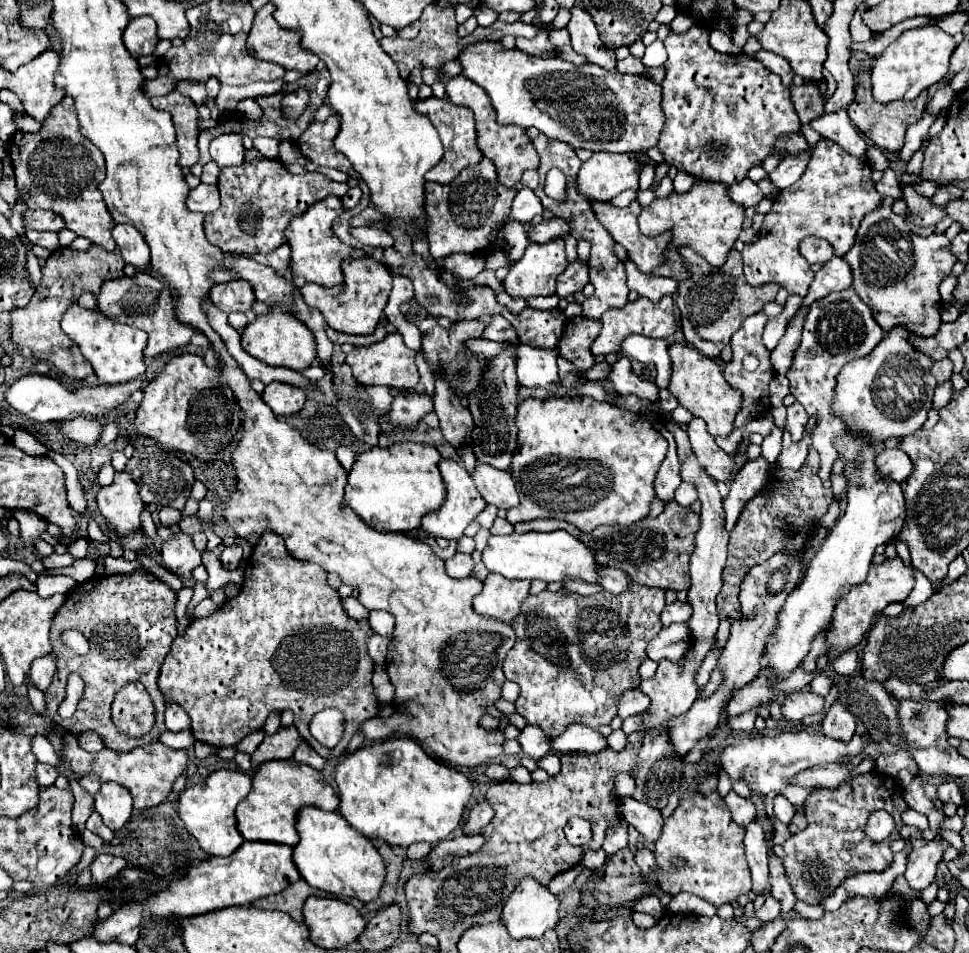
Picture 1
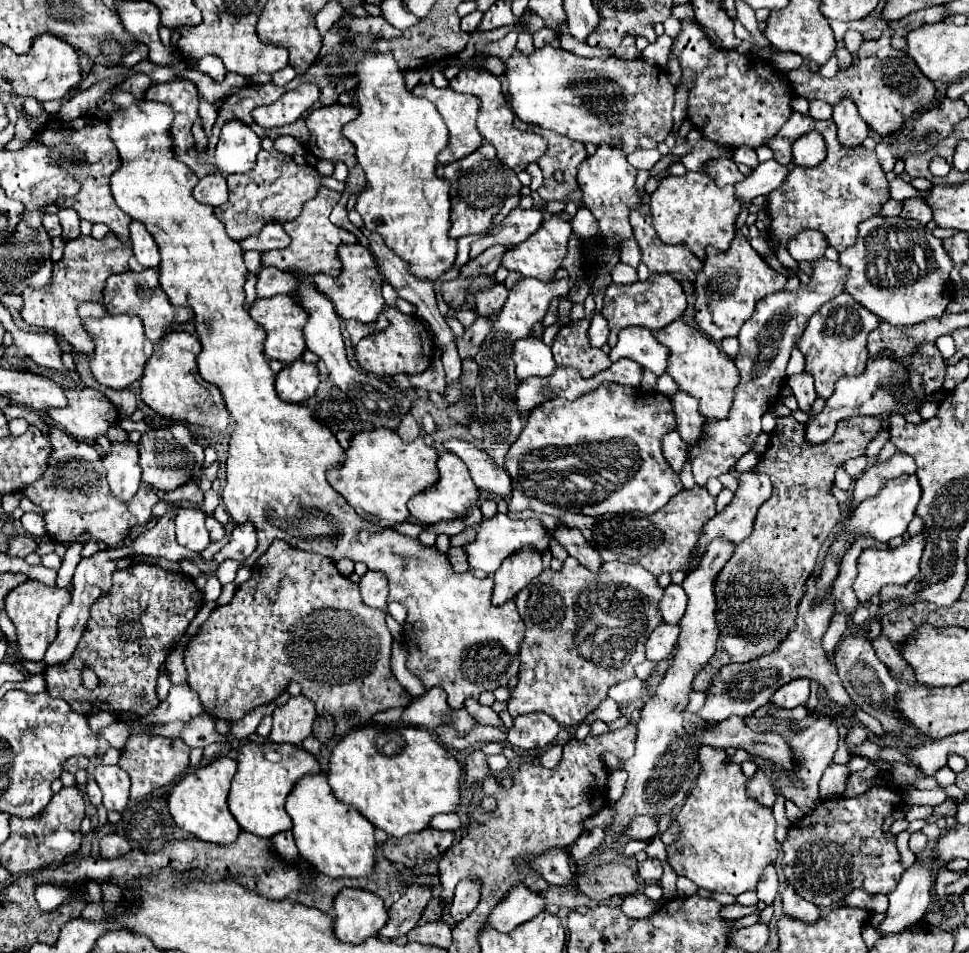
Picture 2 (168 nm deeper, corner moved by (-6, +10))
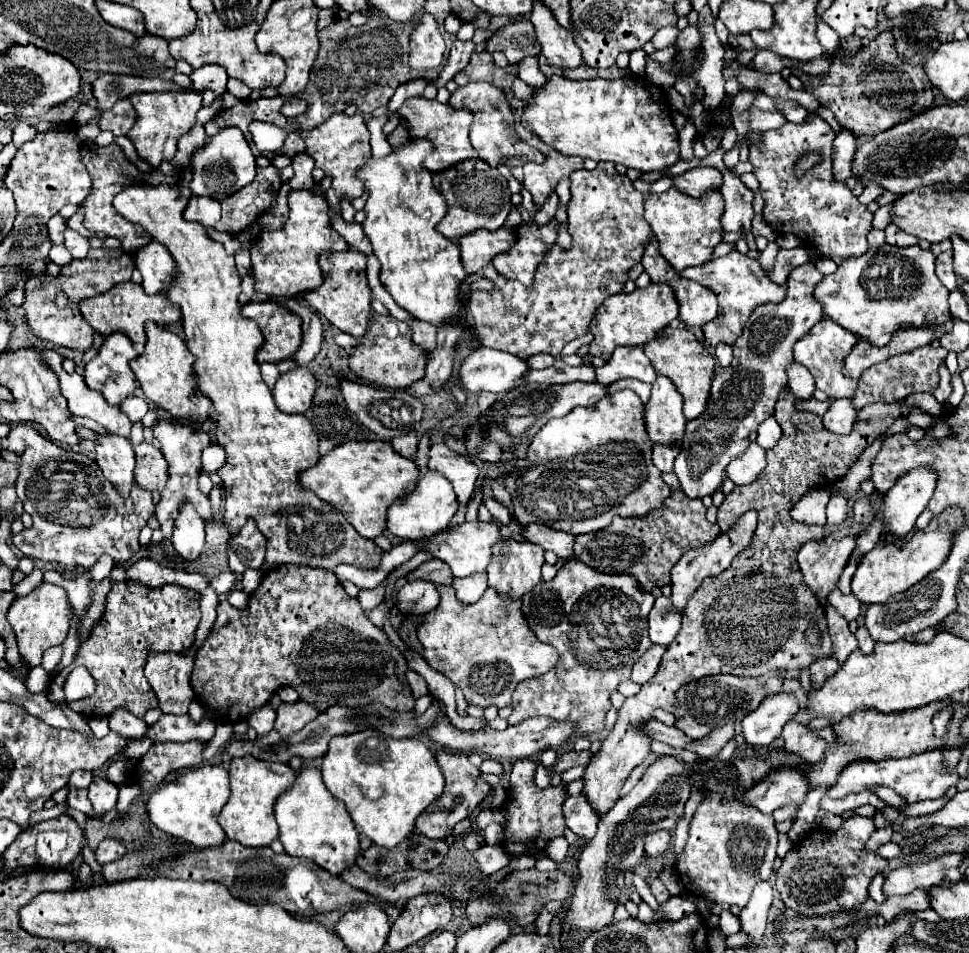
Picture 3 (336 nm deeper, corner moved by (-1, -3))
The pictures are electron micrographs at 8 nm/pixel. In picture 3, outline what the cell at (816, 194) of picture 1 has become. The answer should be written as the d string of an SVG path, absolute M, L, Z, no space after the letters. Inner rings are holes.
M809 115L805 123L787 123L775 131L767 131L769 139L757 147L749 147L749 161L759 181L759 191L765 199L763 219L781 235L793 233L803 243L809 241L809 249L817 249L821 257L833 259L837 265L851 255L863 255L867 245L867 233L871 229L873 213L857 201L845 181L837 181L831 171L831 145L835 131L827 121L817 115ZM805 151L821 151L823 163L807 171L803 177L791 173L795 161Z

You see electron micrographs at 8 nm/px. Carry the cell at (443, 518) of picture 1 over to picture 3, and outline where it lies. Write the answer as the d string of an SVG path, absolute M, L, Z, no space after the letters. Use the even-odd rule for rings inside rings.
M427 471L413 493L409 493L403 503L393 503L393 507L389 507L389 515L387 515L387 529L403 539L421 539L421 537L433 537L437 531L443 531L451 517L457 513L459 509L459 501L457 495L453 491L453 485L449 483L449 479L437 475L437 471Z

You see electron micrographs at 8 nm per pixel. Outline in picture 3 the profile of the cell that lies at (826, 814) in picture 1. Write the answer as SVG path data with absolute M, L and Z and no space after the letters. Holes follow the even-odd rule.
M853 815L837 831L811 829L793 851L783 859L777 871L777 891L785 907L801 915L825 915L839 911L857 911L869 899L869 883L889 867L889 861L875 851L867 851L867 839L875 831L873 817Z

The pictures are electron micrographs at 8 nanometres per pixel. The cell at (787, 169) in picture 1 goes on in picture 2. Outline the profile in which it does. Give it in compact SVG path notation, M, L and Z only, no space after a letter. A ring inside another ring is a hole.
M768 160L758 164L742 182L736 186L736 196L742 206L748 206L756 196L766 196L774 188L778 188L788 176L788 168L778 164L776 160Z

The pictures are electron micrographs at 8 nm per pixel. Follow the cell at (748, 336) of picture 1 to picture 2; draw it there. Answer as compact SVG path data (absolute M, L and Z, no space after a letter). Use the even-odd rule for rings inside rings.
M818 258L814 262L814 272L810 274L808 284L800 284L794 292L774 292L762 302L758 302L750 320L744 322L738 340L740 352L734 358L736 368L740 370L740 382L734 390L734 402L730 406L730 414L724 420L708 420L702 432L702 438L694 442L688 450L688 458L692 460L692 472L698 486L704 486L708 478L726 474L736 460L746 454L756 436L762 432L760 420L774 406L780 388L786 382L786 364L790 360L790 350L802 336L806 322L814 312L820 310L822 304L830 302L830 298L844 292L844 280L848 270L838 262L828 258Z

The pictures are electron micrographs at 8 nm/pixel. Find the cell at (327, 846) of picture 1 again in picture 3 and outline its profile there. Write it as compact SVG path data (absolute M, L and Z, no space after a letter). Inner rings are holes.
M303 769L293 787L285 791L275 807L275 819L279 823L279 841L285 847L285 853L291 857L305 857L327 869L331 875L341 877L343 871L355 865L359 855L359 833L353 825L353 819L345 811L345 805L333 795L329 795L327 787L321 781L319 769Z

